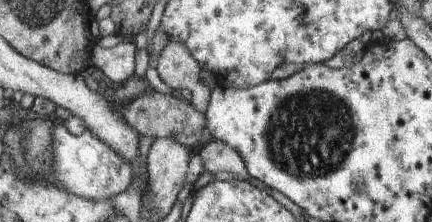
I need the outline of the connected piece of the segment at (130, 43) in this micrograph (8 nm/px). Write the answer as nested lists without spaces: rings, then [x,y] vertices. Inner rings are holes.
[[[126,39],[107,49],[94,44],[92,62],[112,82],[120,84],[134,74],[134,53],[138,47],[134,39]]]

